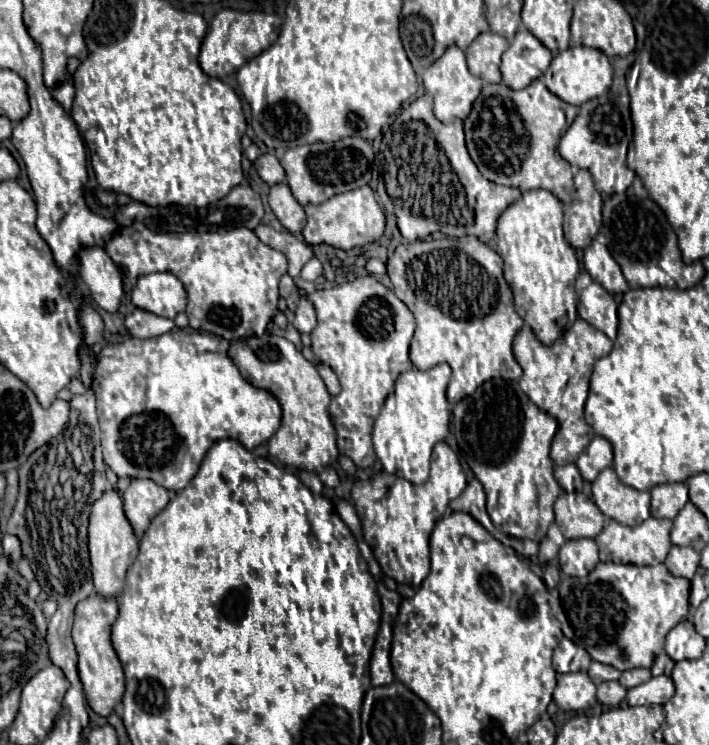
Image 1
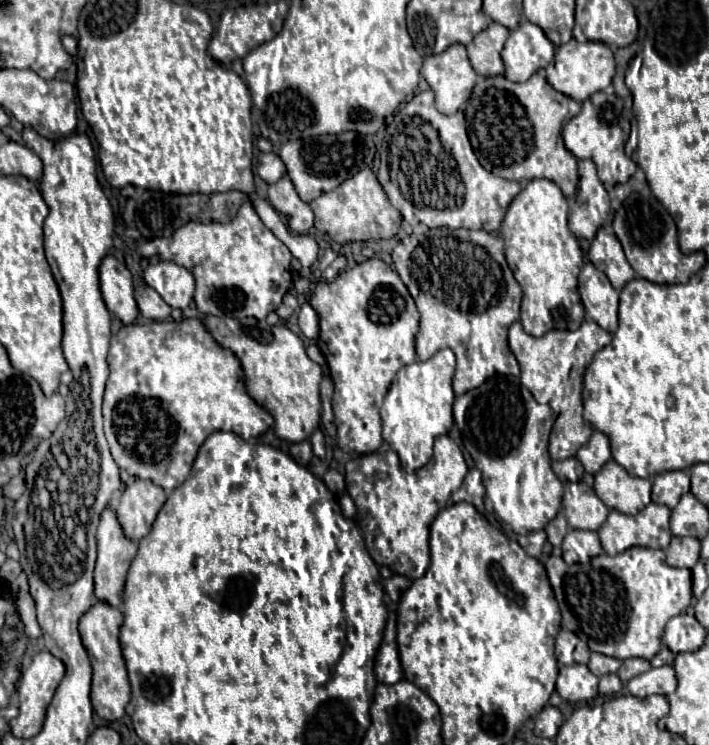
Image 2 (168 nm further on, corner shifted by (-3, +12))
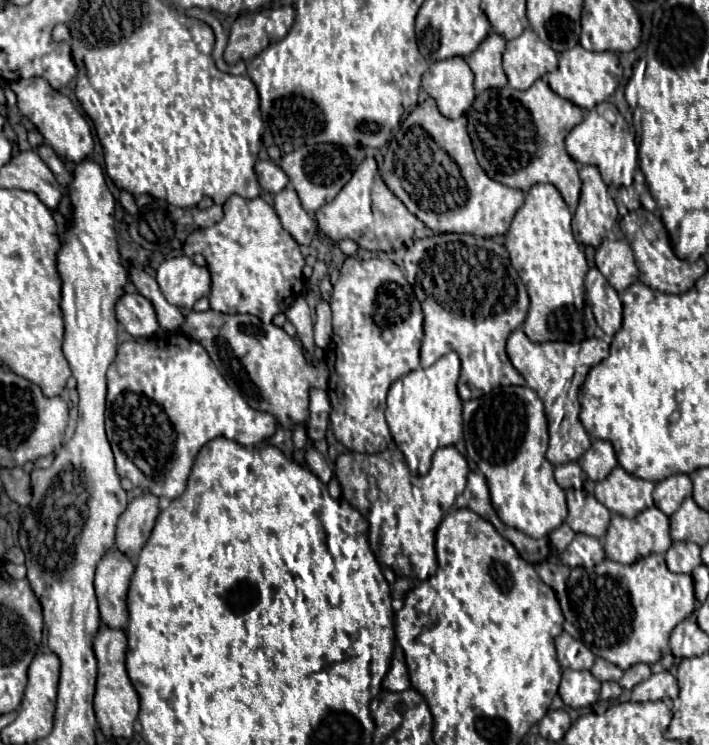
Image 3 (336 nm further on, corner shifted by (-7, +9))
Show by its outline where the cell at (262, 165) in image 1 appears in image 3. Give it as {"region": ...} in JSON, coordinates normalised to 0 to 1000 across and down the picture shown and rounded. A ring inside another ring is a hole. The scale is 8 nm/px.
{"region":[[[364,216],[358,224],[367,251],[381,256],[381,259],[392,259],[403,251],[406,246],[406,235],[386,219],[386,216]]]}

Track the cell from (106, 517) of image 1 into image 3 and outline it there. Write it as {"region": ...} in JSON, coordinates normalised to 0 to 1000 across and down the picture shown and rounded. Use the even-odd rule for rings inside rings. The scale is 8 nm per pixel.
{"region":[[[164,734],[152,737],[135,761],[135,801],[141,812],[144,836],[161,844],[175,844],[181,836],[178,796],[189,758]]]}

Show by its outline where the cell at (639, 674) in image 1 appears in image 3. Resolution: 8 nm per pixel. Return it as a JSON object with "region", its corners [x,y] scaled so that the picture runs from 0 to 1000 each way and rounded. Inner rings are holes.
{"region":[[[900,890],[900,893],[891,893],[889,898],[883,898],[880,906],[877,906],[877,911],[874,911],[872,917],[874,917],[877,925],[891,925],[897,917],[914,911],[917,906],[920,906],[920,903],[917,903],[917,895]]]}

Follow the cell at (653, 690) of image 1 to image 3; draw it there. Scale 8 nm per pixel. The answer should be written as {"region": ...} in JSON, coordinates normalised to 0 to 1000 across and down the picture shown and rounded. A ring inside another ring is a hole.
{"region":[[[945,901],[925,903],[891,925],[891,941],[928,941],[953,936],[956,936],[956,917]]]}

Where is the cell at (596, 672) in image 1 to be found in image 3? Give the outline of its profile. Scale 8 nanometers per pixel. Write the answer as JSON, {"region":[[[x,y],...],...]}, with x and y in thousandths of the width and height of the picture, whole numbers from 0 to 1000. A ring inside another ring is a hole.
{"region":[[[846,882],[838,887],[838,893],[835,893],[832,901],[846,914],[872,914],[874,906],[877,906],[877,898],[874,895],[869,895],[866,890],[860,890],[855,885],[846,885]]]}

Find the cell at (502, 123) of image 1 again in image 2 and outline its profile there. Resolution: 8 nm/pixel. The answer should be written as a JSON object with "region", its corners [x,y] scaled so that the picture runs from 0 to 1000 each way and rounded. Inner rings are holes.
{"region":[[[756,97],[736,113],[725,113],[711,102],[674,105],[654,150],[660,183],[677,220],[688,231],[731,244],[773,239],[801,266],[812,258],[815,228],[812,212],[798,201],[793,191],[791,177],[795,164],[819,149],[819,140],[784,123],[767,107],[767,97]]]}

